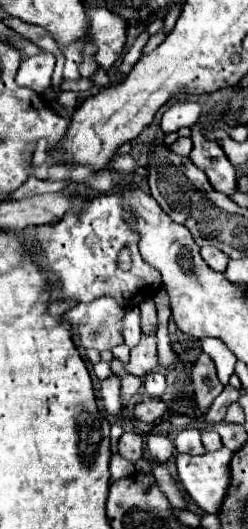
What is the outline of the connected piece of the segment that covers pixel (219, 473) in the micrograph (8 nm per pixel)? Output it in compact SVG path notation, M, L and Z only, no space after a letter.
M222 447L204 455L178 455L178 475L184 491L206 511L218 513L230 485L232 451Z

